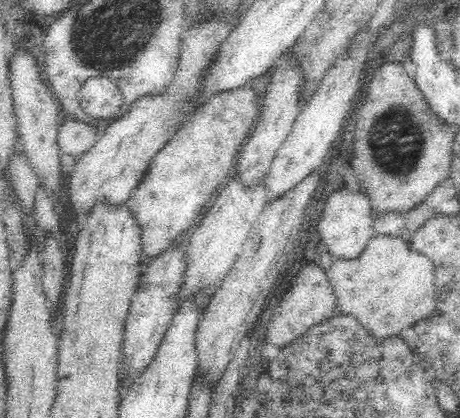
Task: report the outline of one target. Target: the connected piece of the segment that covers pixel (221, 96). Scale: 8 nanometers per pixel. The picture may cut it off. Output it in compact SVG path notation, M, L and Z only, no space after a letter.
M253 84L213 92L157 151L128 198L129 207L141 225L144 258L161 254L179 234L194 227L199 210L231 174L235 154L239 154L239 146L252 130L258 110Z

